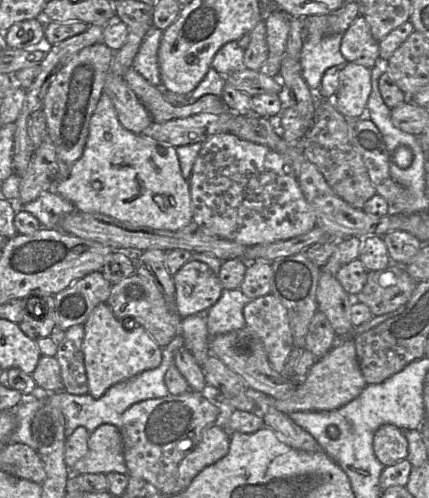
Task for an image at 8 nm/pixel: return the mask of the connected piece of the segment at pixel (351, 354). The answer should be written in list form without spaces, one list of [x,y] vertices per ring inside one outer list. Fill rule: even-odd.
[[[354,338],[339,340],[326,355],[316,360],[303,379],[297,381],[297,388],[283,399],[275,399],[248,389],[247,392],[231,399],[215,398],[215,401],[225,410],[238,409],[259,413],[268,409],[276,409],[285,414],[297,411],[337,410],[359,396],[367,385],[357,360]]]

